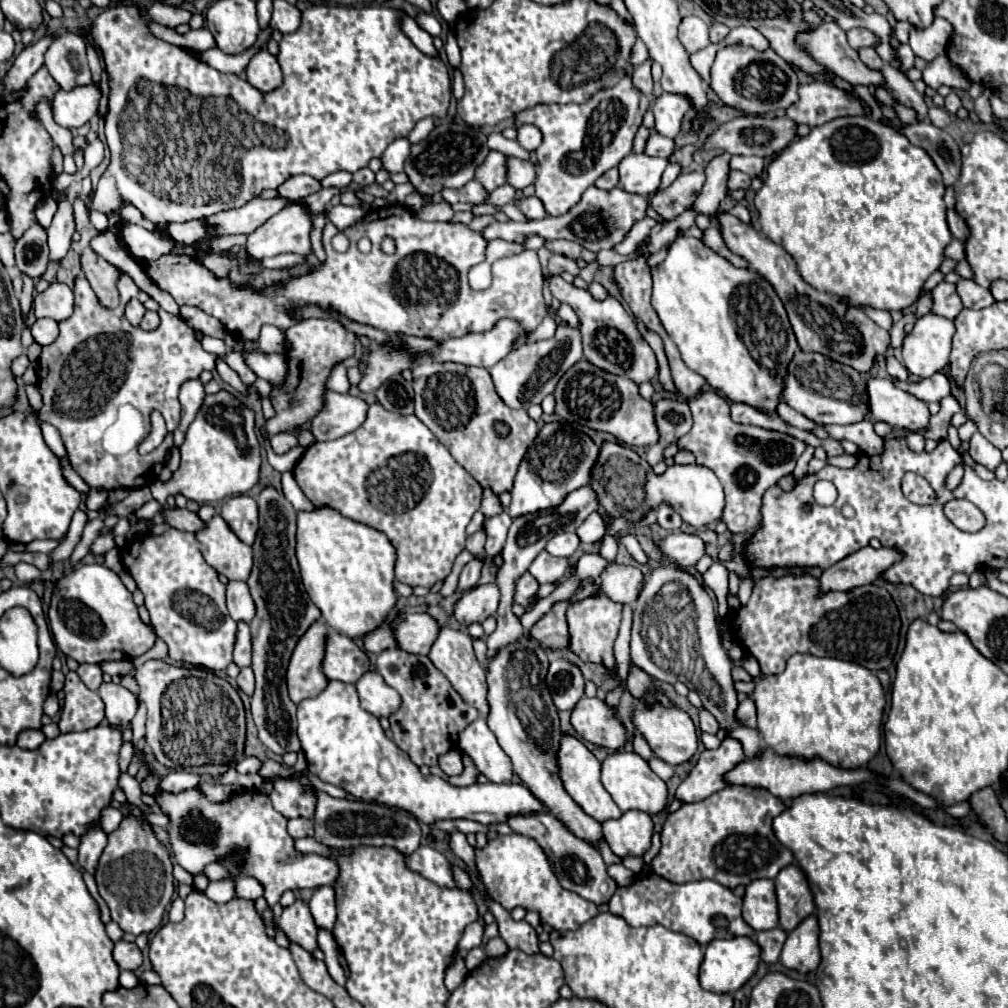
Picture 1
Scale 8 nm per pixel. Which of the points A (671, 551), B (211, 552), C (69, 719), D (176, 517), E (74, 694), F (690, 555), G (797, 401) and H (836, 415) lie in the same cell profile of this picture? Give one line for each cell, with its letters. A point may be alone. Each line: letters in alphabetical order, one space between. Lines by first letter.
A F
B
C E
D
G H

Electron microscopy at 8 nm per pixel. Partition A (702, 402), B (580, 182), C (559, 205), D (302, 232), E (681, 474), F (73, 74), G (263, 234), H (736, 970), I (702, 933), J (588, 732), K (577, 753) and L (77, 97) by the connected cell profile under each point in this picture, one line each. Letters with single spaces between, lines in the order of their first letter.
A
B C
D G
E
F
H
I
J
K
L

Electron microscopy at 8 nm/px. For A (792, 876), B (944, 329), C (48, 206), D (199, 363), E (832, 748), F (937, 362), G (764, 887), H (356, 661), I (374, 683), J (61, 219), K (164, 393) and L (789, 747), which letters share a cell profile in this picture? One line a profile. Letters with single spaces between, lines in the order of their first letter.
A
B F
C
D K
E L
G
H
I
J

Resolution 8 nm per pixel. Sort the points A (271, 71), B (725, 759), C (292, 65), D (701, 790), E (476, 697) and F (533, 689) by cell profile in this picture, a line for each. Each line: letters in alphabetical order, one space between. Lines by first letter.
A
B D
C
E
F

